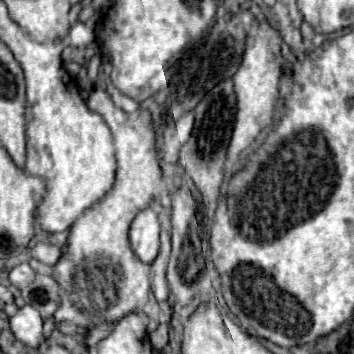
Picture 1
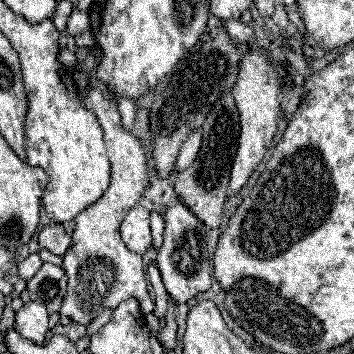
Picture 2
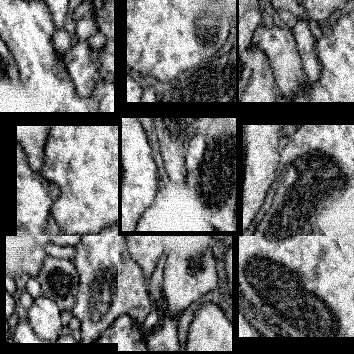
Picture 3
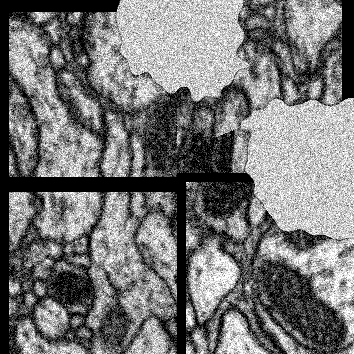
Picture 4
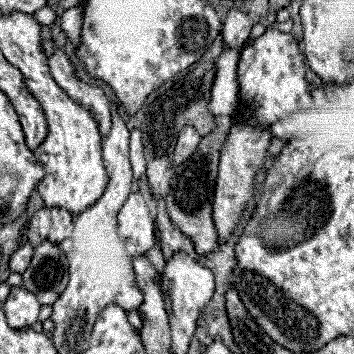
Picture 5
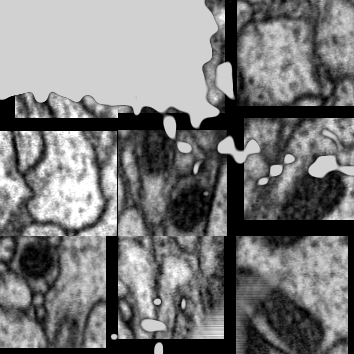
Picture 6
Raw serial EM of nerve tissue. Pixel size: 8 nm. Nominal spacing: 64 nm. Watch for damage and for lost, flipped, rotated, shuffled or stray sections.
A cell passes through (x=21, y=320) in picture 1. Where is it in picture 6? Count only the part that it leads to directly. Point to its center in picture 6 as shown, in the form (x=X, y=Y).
(x=12, y=293)

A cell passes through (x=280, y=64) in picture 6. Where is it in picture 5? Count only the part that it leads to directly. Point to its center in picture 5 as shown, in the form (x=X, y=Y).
(x=271, y=73)

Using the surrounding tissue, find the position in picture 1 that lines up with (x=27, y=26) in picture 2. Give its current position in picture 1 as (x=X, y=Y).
(x=31, y=38)

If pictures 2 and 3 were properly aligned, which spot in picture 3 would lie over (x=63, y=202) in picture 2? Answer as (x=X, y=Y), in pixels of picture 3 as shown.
(x=80, y=214)

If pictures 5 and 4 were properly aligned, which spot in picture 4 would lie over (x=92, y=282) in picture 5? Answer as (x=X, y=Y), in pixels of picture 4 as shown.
(x=124, y=297)

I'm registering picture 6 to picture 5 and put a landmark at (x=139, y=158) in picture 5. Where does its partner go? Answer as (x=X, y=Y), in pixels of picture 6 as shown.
(x=133, y=172)

